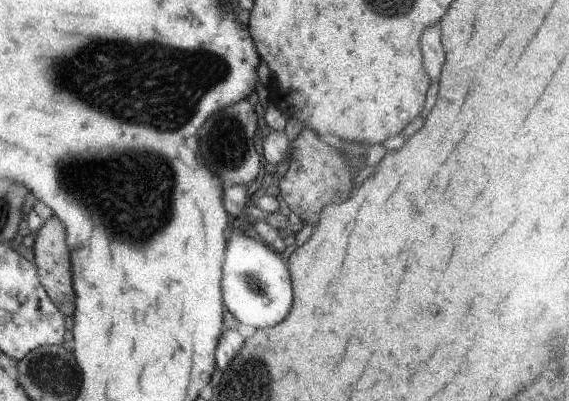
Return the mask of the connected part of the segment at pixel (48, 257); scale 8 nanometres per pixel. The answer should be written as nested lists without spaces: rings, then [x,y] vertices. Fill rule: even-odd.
[[[52,216],[45,220],[44,224],[36,231],[32,251],[34,252],[33,264],[36,266],[40,284],[42,284],[48,298],[51,299],[53,306],[56,306],[56,310],[66,320],[71,320],[75,308],[76,294],[72,289],[70,250],[68,250],[65,240],[64,226],[61,225],[58,218]]]

